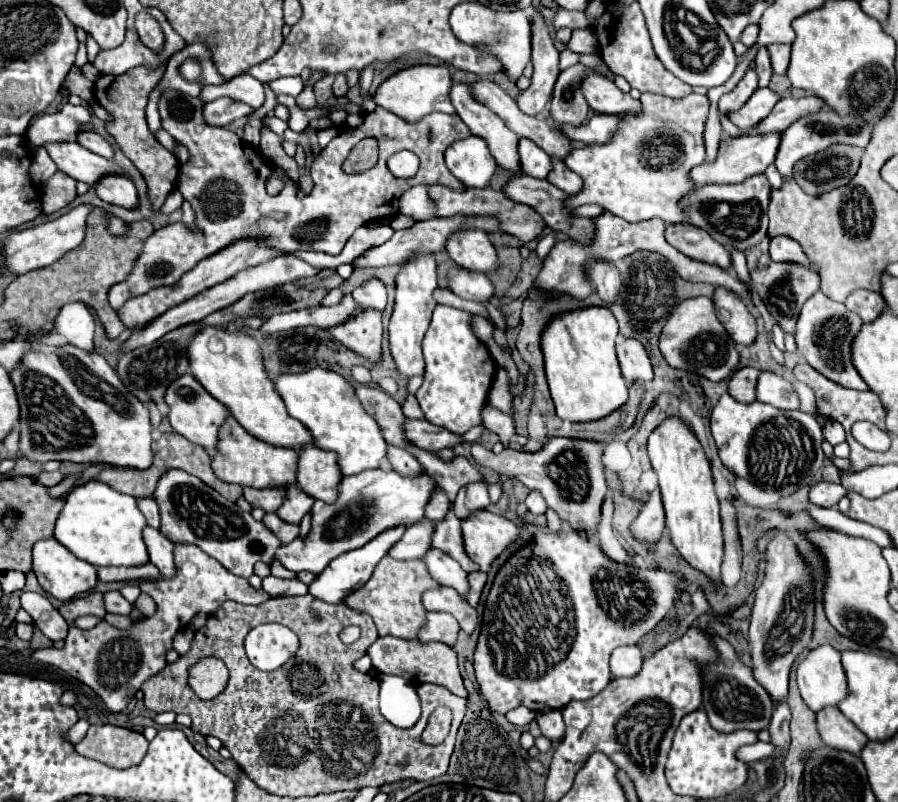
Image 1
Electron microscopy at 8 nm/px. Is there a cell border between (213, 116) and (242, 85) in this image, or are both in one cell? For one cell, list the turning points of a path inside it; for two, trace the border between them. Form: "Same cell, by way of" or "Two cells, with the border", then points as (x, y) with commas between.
Two cells, with the border (205, 103), (212, 102), (217, 98), (229, 97), (232, 98), (234, 101), (241, 101), (247, 103), (249, 104), (249, 106), (252, 106), (255, 109)

